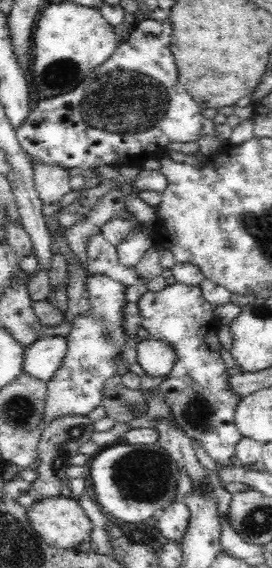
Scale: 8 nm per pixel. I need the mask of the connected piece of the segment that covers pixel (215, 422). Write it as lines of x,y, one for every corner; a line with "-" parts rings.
176,282
174,285
165,287
159,292
145,293
137,302
140,314
143,315
142,326
147,329
153,339
159,339
168,343
174,350
177,359
175,367
167,375
167,379
154,389
145,392
147,397
160,393
169,404
172,420
176,426
187,435
188,438
197,439
199,445
205,449
217,461
217,465
227,467
233,465
233,457
236,456
235,445
242,438
234,422
234,413
241,396
231,390
228,380
229,373
223,359
218,342
215,342
214,334
219,326
219,321
214,315
216,307
208,303
202,295
202,290
197,286
184,285

